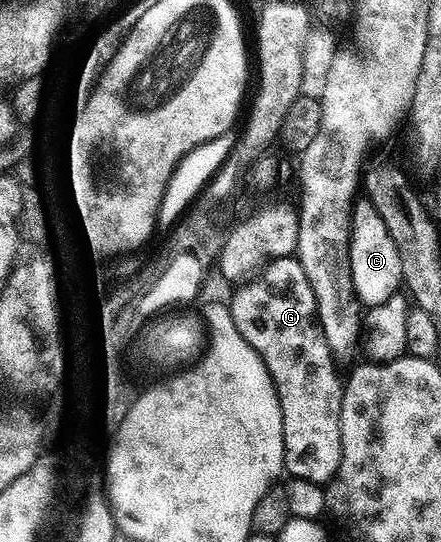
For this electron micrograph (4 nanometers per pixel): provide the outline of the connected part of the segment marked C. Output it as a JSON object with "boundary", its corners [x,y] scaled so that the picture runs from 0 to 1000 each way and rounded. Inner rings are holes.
{"boundary":[[[834,365],[800,373],[800,415],[791,419],[791,507],[810,554],[828,565],[878,557],[878,550],[902,544],[914,531],[909,456],[896,439],[887,439],[878,410],[868,410],[859,387],[850,387]]]}

